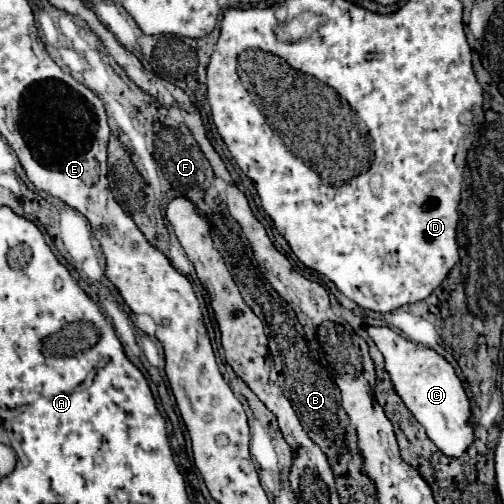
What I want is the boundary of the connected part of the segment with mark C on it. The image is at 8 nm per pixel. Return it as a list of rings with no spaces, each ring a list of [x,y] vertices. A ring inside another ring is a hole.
[[[372,326],[372,340],[384,356],[384,368],[390,374],[398,396],[404,400],[406,408],[414,414],[414,418],[426,428],[428,438],[446,454],[460,458],[474,442],[474,426],[470,422],[472,408],[470,400],[454,374],[454,368],[434,350],[414,344],[392,328],[374,328]]]

